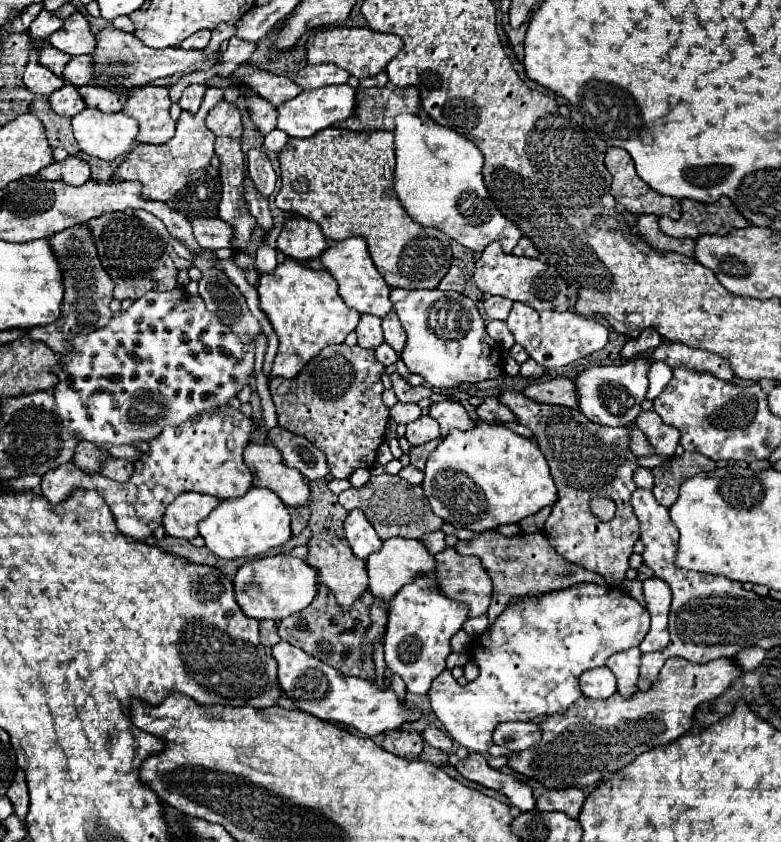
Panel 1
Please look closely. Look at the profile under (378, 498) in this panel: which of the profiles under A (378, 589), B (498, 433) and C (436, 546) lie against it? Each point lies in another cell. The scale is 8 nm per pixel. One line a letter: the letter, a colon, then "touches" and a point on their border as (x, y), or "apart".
A: touches (401, 537)
B: touches (429, 504)
C: touches (428, 532)

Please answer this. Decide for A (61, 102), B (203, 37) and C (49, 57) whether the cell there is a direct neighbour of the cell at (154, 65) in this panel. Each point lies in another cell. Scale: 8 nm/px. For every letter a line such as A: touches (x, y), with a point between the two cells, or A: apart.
A: touches (71, 84)
B: touches (190, 48)
C: touches (65, 65)

